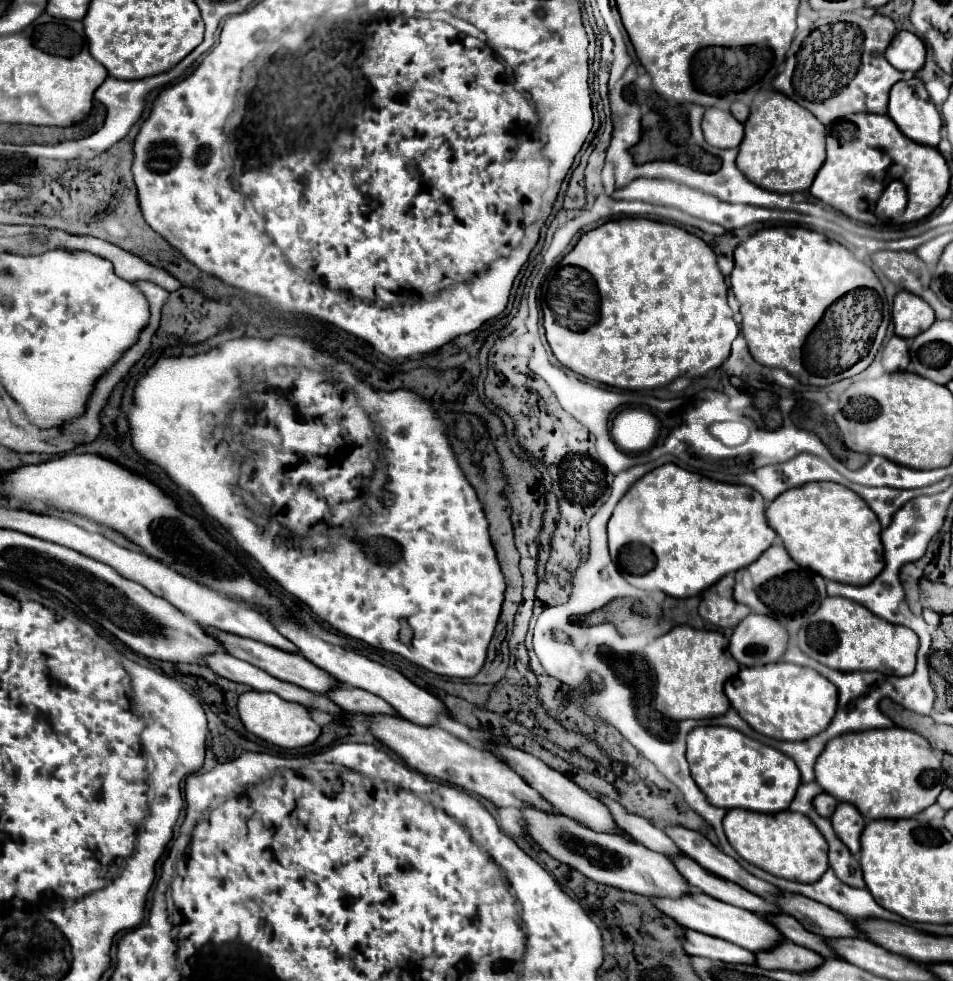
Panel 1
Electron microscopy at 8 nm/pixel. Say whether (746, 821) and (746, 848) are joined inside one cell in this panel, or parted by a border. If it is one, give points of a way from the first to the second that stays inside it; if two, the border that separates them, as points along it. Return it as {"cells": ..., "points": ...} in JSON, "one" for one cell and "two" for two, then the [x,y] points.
{"cells":"one","points":[[741,838]]}

